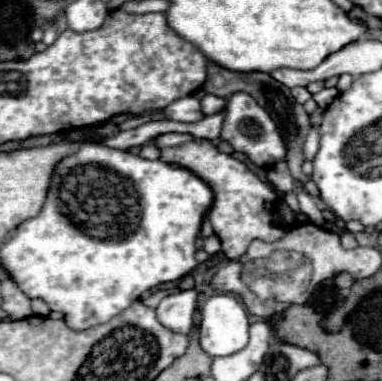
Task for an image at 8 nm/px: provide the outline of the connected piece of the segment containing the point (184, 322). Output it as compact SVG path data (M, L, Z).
M197 288L171 294L163 298L161 304L157 306L157 318L169 330L189 334L189 330L193 328L193 314L195 314L197 302L199 302Z

